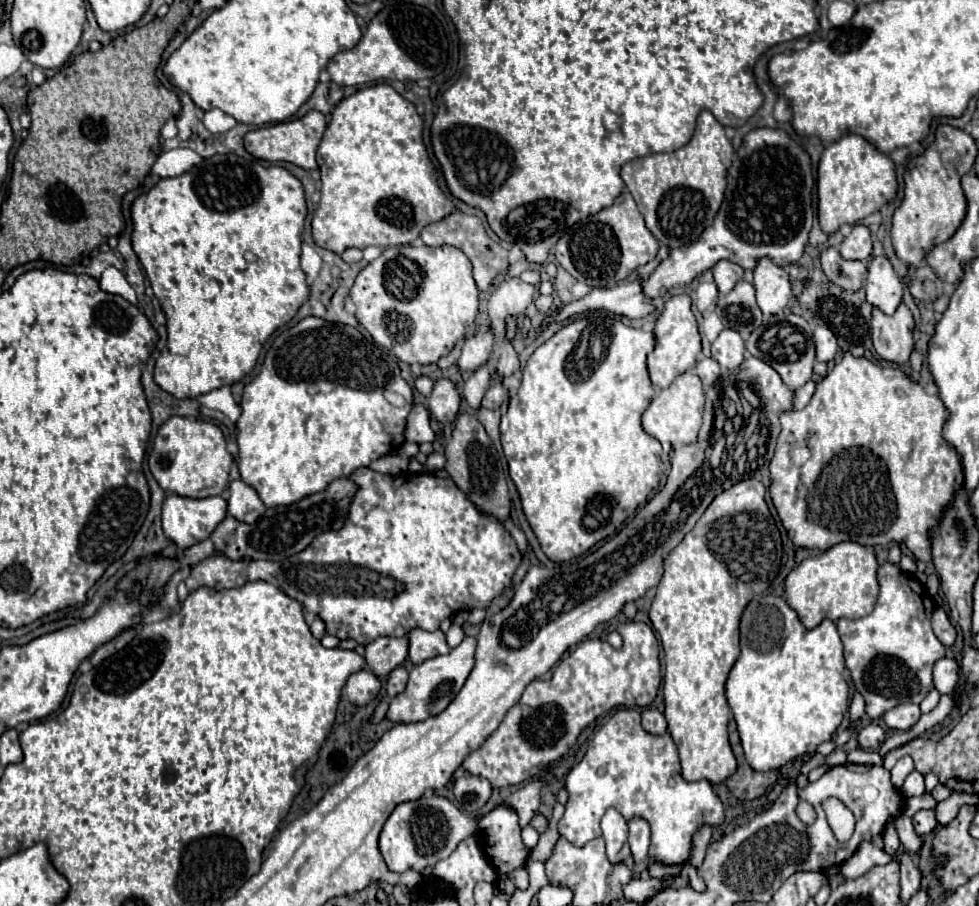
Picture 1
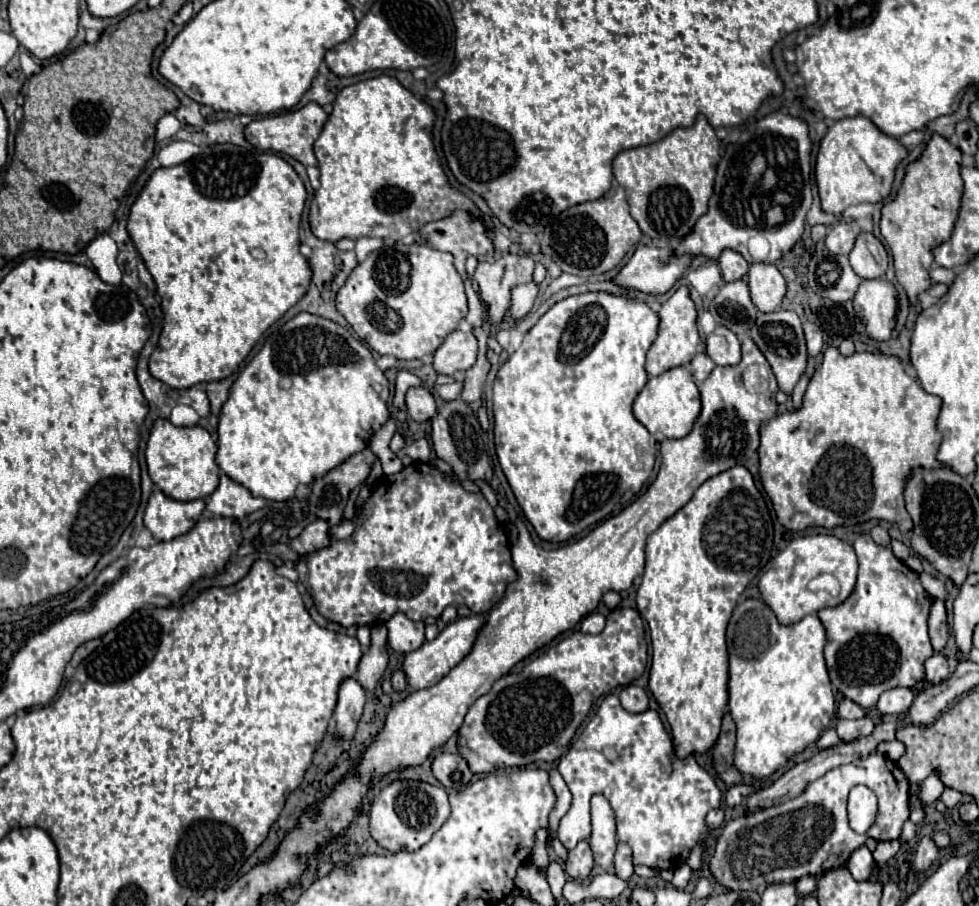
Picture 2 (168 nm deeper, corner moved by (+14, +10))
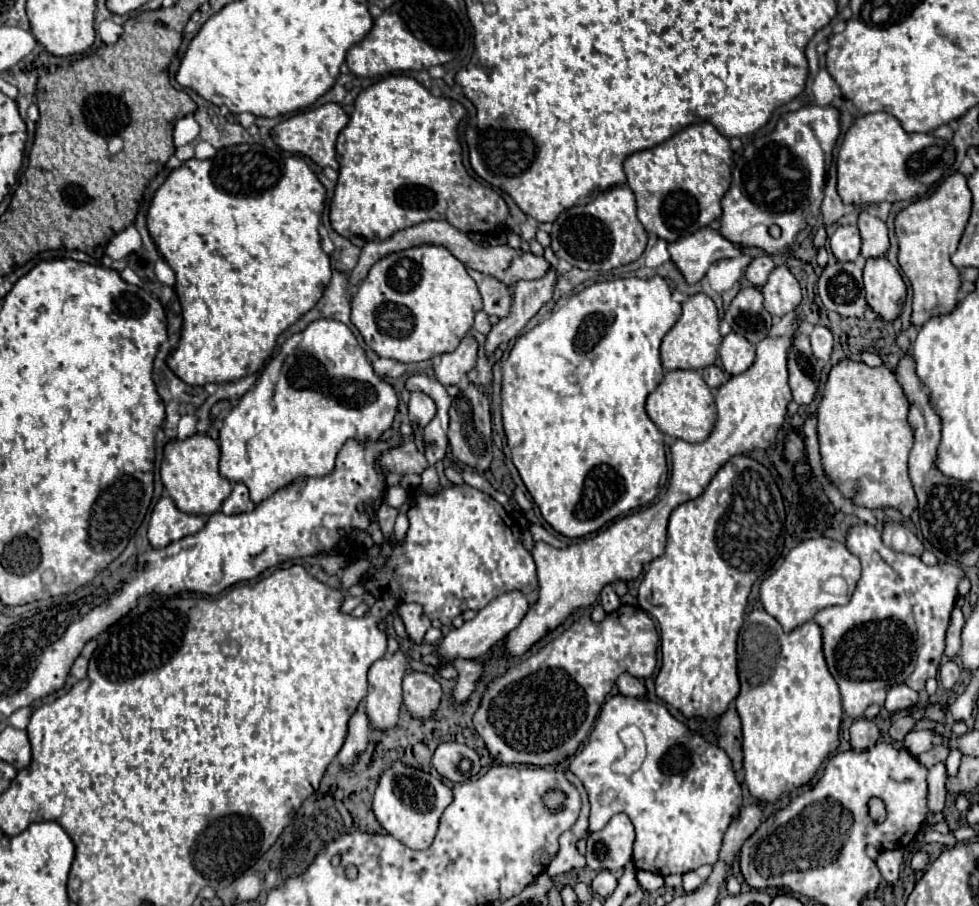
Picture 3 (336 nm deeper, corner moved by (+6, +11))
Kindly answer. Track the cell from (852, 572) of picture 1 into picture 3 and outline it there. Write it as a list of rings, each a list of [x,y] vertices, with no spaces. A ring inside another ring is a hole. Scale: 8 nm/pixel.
[[[827,537],[809,539],[809,541],[803,541],[797,547],[793,547],[787,553],[783,565],[761,583],[759,601],[761,601],[763,609],[781,623],[783,631],[791,633],[795,627],[803,625],[805,621],[811,621],[819,609],[829,607],[829,605],[843,605],[847,601],[847,599],[829,601],[829,593],[825,593],[821,589],[829,577],[843,577],[849,585],[847,595],[851,595],[859,581],[859,575],[861,575],[859,559],[853,553],[849,553],[841,541],[833,541]]]

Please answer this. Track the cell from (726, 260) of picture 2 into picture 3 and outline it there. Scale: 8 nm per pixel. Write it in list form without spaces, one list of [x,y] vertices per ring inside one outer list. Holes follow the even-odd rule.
[[[761,255],[761,257],[755,257],[755,259],[749,263],[749,267],[747,267],[747,271],[745,271],[745,277],[747,277],[747,281],[749,281],[753,287],[761,289],[773,269],[775,269],[773,259],[771,259],[769,255]]]

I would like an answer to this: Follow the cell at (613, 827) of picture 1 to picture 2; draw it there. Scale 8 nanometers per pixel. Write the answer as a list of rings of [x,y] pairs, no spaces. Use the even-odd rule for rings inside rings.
[[[595,794],[591,798],[591,838],[589,844],[593,848],[595,862],[601,868],[609,868],[613,864],[613,854],[617,846],[617,836],[615,836],[615,816],[609,806],[609,802],[601,796]]]

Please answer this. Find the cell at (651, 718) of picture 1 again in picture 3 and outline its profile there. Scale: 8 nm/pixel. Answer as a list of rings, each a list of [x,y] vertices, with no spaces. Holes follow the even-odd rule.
[[[623,673],[617,679],[617,689],[619,689],[621,695],[627,695],[627,697],[639,697],[639,699],[645,697],[645,685],[637,677],[633,677],[629,673]]]

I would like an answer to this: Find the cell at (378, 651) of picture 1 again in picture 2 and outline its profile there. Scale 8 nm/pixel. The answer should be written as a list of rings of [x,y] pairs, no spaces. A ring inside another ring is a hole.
[[[375,624],[371,628],[371,648],[361,656],[357,668],[357,682],[367,688],[375,690],[379,678],[383,676],[389,662],[389,648],[387,648],[387,628],[385,624]]]

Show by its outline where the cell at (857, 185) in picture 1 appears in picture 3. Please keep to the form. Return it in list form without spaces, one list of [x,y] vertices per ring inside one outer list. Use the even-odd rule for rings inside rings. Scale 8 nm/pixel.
[[[869,113],[857,117],[843,139],[837,157],[837,191],[845,203],[855,205],[915,199],[939,183],[953,163],[955,149],[949,141],[931,133],[907,133],[889,113]]]

